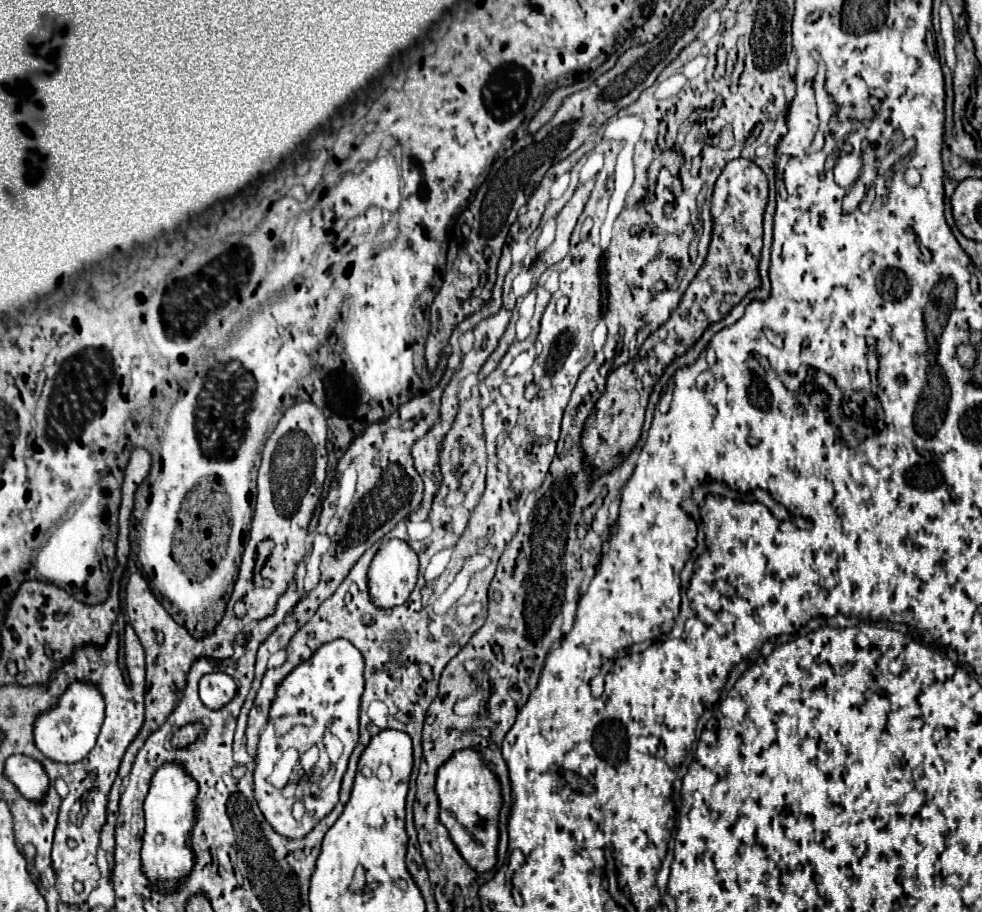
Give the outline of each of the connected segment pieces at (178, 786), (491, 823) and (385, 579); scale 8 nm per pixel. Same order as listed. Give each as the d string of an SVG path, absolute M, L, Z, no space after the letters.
M164 764L152 778L150 792L144 802L146 834L142 846L142 868L150 880L158 880L158 888L172 888L178 880L190 874L194 852L186 848L186 838L192 830L192 810L198 784L186 776L178 764Z
M464 748L456 750L436 772L436 794L438 794L438 804L440 804L440 822L448 828L450 838L466 864L474 868L476 872L486 872L492 870L496 864L496 850L498 850L498 814L502 808L502 788L500 780L496 778L494 770L486 764L484 756L476 748Z
M404 540L384 542L376 558L372 560L372 566L368 572L368 584L370 584L370 594L374 598L374 604L378 604L380 608L404 604L416 586L416 578L418 578L418 556L408 546L408 542Z

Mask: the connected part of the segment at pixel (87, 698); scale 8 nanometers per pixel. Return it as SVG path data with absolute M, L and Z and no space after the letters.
M74 682L68 686L68 690L60 698L58 706L52 708L50 712L44 712L36 720L36 728L34 728L36 746L50 760L64 762L64 764L80 762L94 748L102 720L104 720L104 700L102 700L98 688L92 684Z

